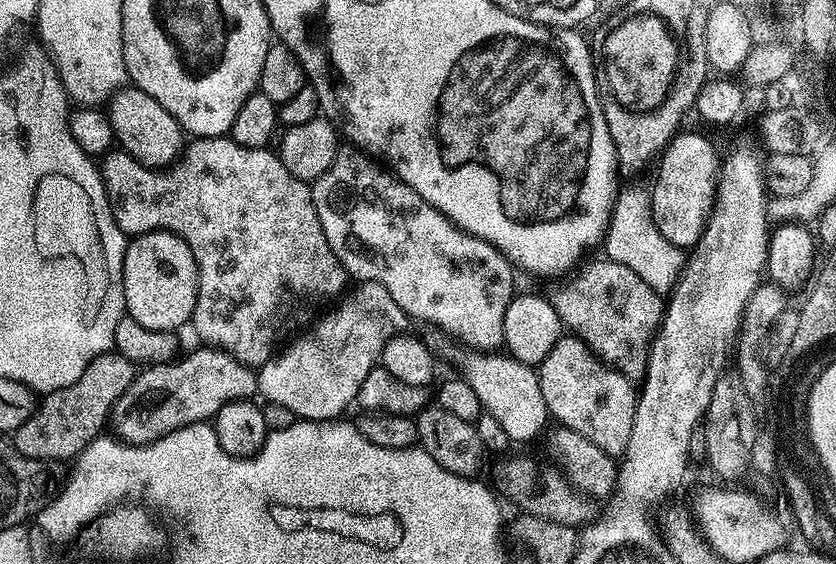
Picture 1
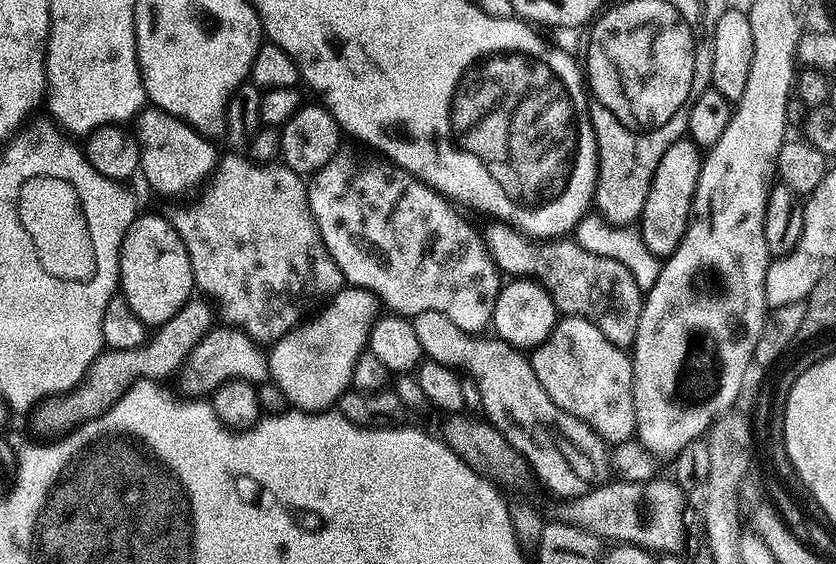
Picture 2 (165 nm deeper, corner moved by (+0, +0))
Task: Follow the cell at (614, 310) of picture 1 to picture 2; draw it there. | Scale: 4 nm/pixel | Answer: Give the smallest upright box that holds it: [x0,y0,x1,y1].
[482,222,645,349]

